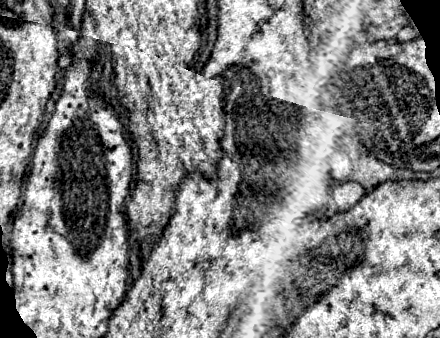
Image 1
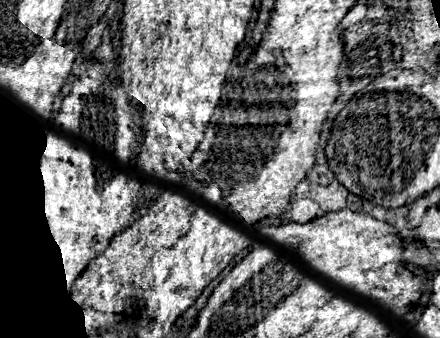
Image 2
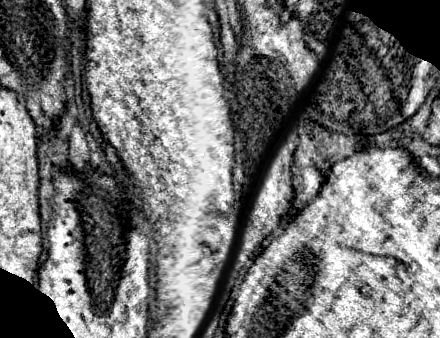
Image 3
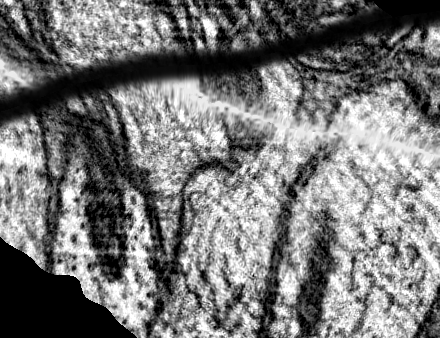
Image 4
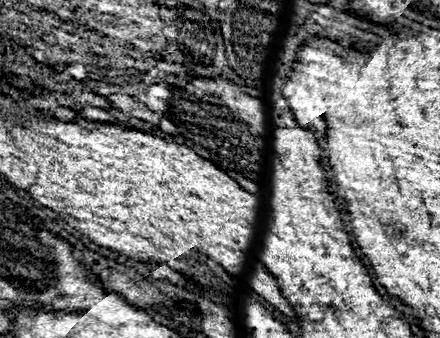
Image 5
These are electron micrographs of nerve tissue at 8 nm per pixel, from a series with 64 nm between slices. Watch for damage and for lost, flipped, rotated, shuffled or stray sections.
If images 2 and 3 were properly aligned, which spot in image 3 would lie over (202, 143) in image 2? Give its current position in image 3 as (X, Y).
(233, 158)

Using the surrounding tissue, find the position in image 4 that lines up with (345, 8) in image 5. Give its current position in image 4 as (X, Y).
(437, 82)

